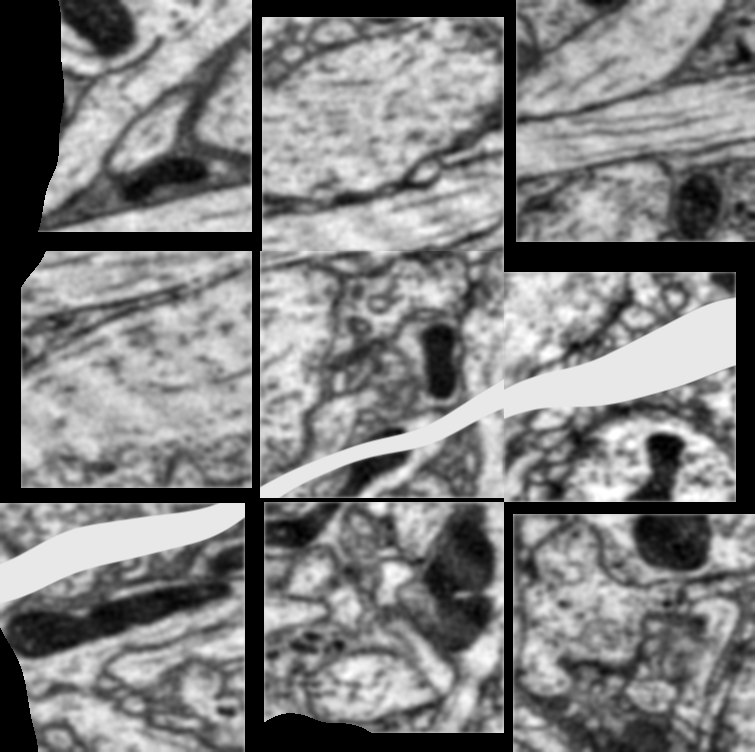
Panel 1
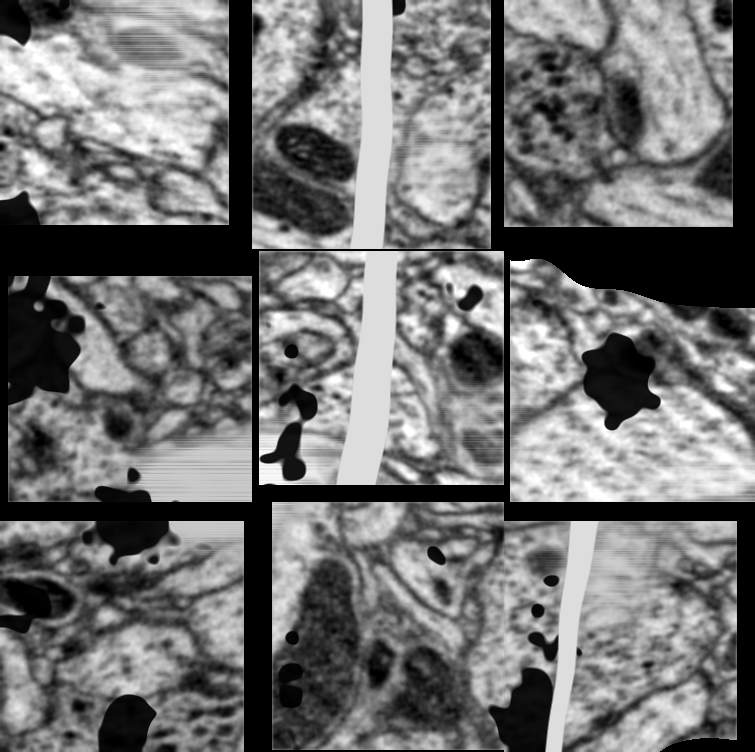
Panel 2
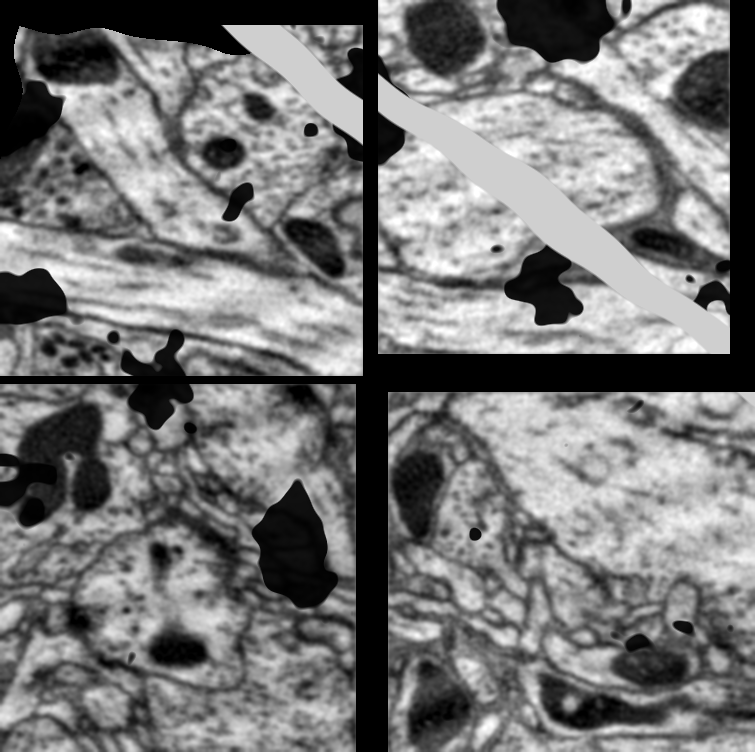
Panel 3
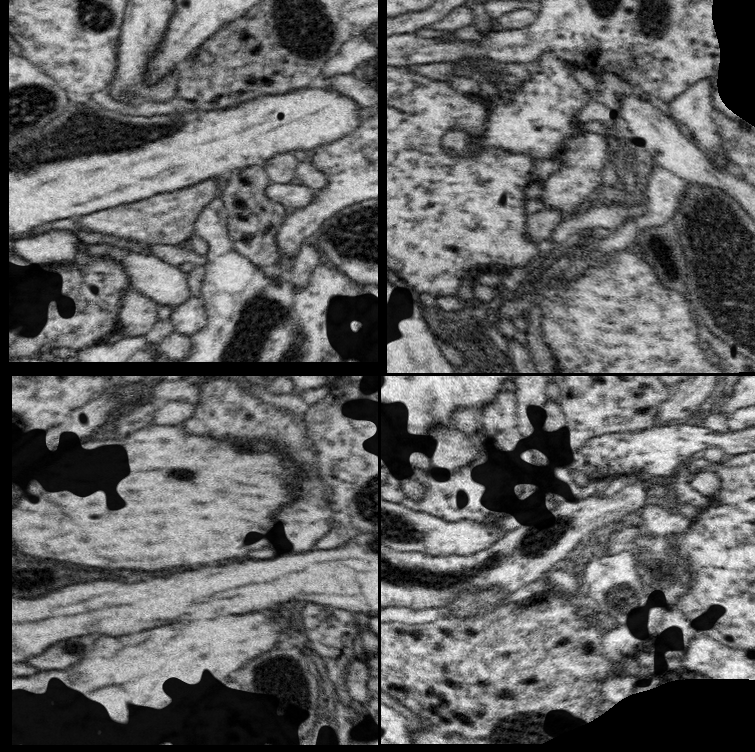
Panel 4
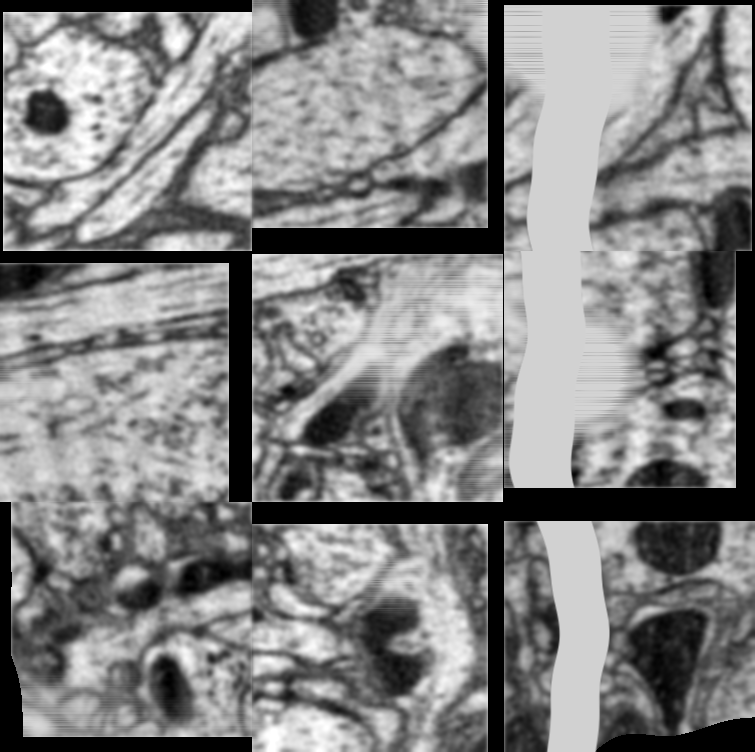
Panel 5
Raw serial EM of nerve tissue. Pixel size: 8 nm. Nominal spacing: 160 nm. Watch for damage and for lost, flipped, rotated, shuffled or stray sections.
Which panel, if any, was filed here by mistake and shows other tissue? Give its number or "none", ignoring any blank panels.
none

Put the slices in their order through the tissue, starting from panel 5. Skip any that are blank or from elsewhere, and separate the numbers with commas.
5, 1, 3, 4, 2

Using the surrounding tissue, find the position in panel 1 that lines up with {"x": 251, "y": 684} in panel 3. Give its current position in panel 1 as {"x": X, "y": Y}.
{"x": 590, "y": 560}

